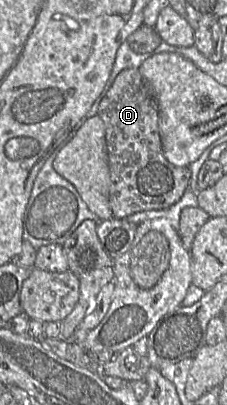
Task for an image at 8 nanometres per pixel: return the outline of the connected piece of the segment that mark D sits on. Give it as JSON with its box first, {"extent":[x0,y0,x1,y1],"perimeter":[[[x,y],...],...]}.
{"extent":[96,68,191,219],"perimeter":[[[126,68],[118,73],[101,98],[96,115],[105,126],[113,217],[126,219],[137,212],[165,210],[175,205],[189,189],[191,171],[173,165],[165,157],[158,108],[138,68]]]}

